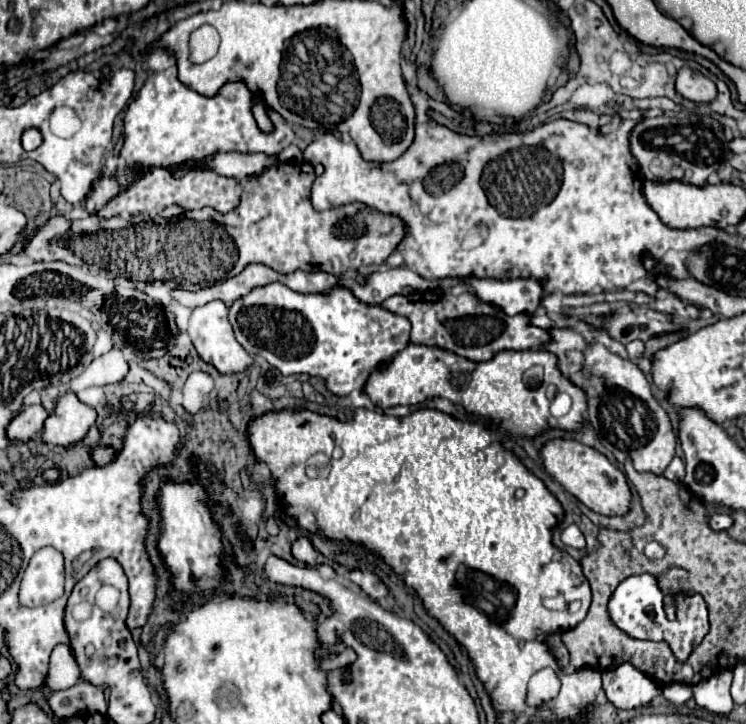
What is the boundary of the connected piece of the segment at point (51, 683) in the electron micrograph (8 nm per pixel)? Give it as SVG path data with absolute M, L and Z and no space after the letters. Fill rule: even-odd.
M59 644L51 654L49 674L47 674L47 688L51 690L65 690L79 682L79 666L69 650L69 646Z

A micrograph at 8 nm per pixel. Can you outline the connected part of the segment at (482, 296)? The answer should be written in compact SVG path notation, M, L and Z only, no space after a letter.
M471 276L463 282L473 288L473 294L481 302L493 304L507 316L535 314L541 306L543 290L537 280L481 280Z

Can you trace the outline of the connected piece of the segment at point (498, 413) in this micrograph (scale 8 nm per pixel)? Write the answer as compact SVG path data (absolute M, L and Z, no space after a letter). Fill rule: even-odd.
M409 344L403 352L399 352L393 358L393 364L389 364L389 368L383 368L381 372L373 372L373 376L369 376L363 390L371 398L371 402L383 410L393 408L397 404L417 406L425 402L427 398L443 396L451 402L461 404L473 416L501 418L503 430L509 430L511 434L523 434L523 436L535 436L549 426L565 428L565 430L579 430L583 412L587 408L585 394L577 386L569 384L565 376L561 376L557 368L557 356L553 356L547 350L519 350L519 352L503 350L487 362L473 362L469 358L457 356L449 350L441 350L435 346ZM415 354L421 354L421 358L417 360ZM531 366L543 366L543 382L537 388L529 388L523 382L523 374ZM551 384L557 388L557 394L565 392L573 398L571 410L561 418L555 418L549 412L547 388Z

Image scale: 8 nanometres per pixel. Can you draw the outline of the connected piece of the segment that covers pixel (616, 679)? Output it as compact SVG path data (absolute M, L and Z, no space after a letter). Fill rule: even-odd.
M621 664L617 668L605 670L603 690L607 700L617 708L647 706L653 698L659 696L659 684L631 664Z

